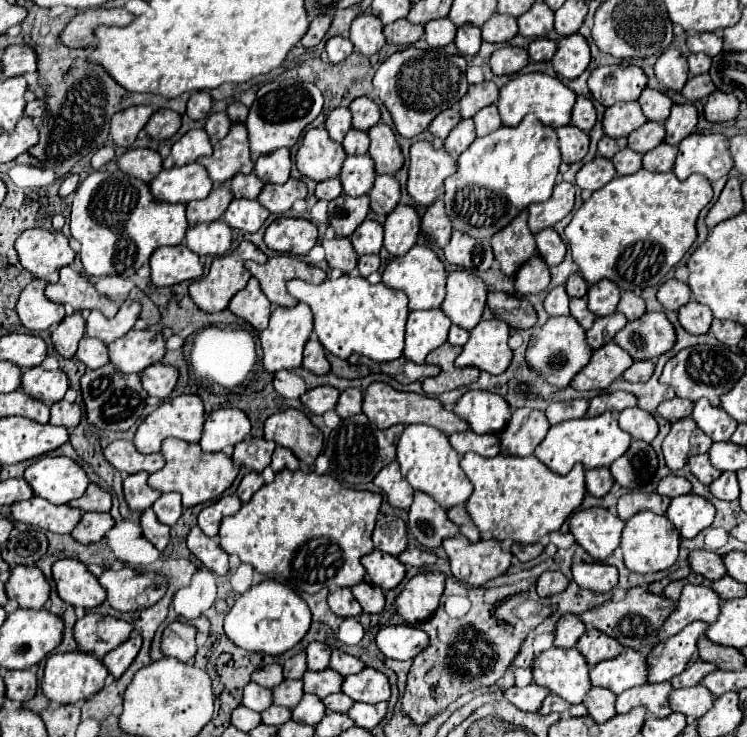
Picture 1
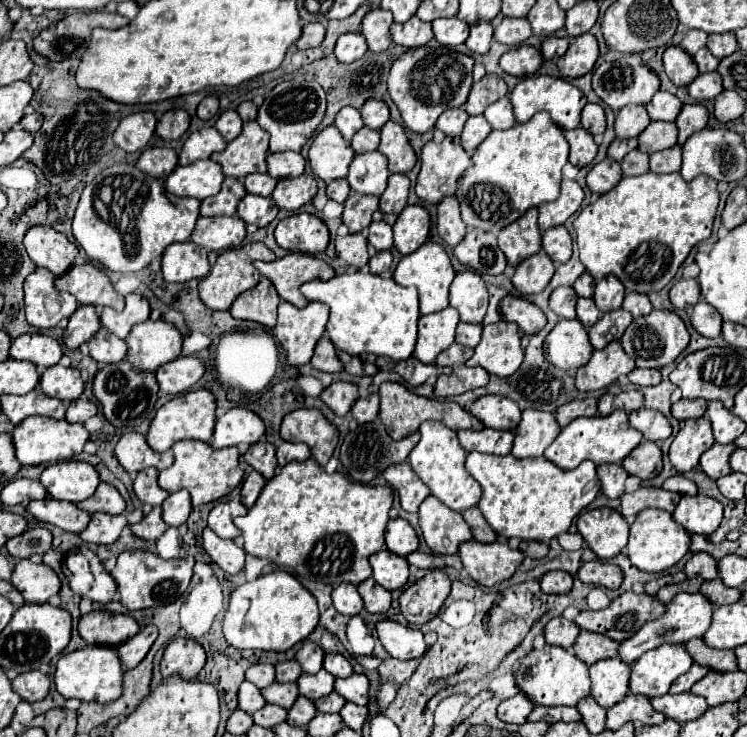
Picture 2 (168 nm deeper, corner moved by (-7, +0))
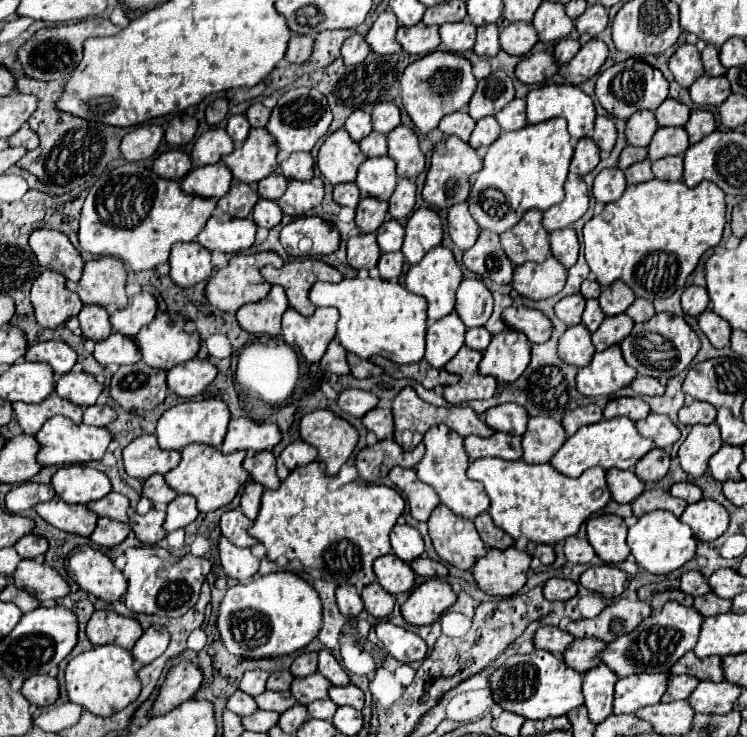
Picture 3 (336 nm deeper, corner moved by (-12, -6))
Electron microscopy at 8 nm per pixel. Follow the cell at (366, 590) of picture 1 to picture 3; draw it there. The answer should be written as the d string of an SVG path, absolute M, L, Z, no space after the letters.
M370 583L362 589L362 601L366 611L376 619L388 617L394 609L394 597L388 591L384 591L378 583Z

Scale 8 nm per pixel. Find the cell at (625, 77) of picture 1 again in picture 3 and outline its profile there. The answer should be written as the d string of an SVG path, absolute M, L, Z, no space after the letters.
M630 57L628 61L616 63L610 69L600 73L596 81L596 97L612 117L628 119L634 111L640 111L640 109L656 111L662 105L662 101L668 97L668 81L658 69L650 67L646 61Z

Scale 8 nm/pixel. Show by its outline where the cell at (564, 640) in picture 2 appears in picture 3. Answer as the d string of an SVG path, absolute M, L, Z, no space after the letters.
M540 627L534 635L534 647L550 651L554 655L562 655L572 641L574 637L560 627Z

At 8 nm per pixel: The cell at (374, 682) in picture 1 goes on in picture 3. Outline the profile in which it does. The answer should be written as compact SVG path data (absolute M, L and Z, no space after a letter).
M346 685L346 687L330 687L328 697L332 697L332 701L336 705L348 705L354 709L362 709L364 707L364 693L360 687L356 685Z

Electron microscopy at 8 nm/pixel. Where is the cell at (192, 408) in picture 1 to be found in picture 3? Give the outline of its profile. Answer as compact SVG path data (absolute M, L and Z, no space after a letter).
M200 399L200 401L186 401L180 405L174 405L158 419L158 429L156 429L158 445L166 451L172 451L172 449L180 451L190 443L204 443L204 445L216 447L224 441L228 421L230 421L230 413L222 399Z

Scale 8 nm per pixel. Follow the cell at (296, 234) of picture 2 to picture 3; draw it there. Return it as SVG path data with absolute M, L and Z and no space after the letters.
M300 217L282 229L280 243L294 257L330 255L340 245L340 233L320 217Z

